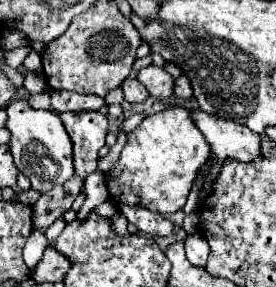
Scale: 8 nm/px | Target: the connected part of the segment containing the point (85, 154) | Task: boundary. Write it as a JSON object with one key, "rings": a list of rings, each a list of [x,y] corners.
{"rings":[[[98,111],[60,113],[60,119],[74,145],[74,169],[86,179],[98,165],[98,151],[108,133],[108,119]]]}

